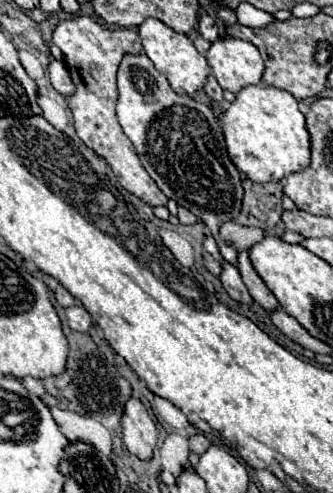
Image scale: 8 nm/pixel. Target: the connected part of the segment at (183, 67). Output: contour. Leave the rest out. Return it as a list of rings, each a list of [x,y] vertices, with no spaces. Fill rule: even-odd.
[[[146,18],[140,24],[138,34],[140,34],[142,46],[144,46],[144,54],[152,60],[154,68],[168,78],[174,92],[192,94],[206,84],[206,76],[210,74],[210,66],[208,66],[206,58],[194,48],[192,40],[186,34],[174,32],[172,28],[168,28],[166,24],[162,24],[156,18]]]

